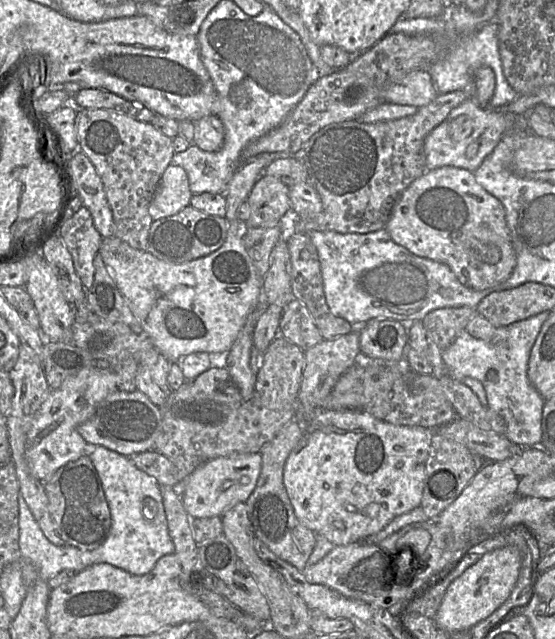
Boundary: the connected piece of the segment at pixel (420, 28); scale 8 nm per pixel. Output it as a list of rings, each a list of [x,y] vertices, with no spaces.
[[[442,16],[431,18],[400,19],[388,34],[403,33],[405,35],[429,34],[441,40],[444,54],[426,70],[432,78],[438,94],[447,94],[454,91],[466,90],[475,80],[475,73],[481,67],[490,67],[495,74],[495,89],[490,106],[493,109],[504,109],[512,103],[518,94],[506,80],[498,46],[498,23],[489,22],[472,33],[456,32],[452,22],[446,22]]]

